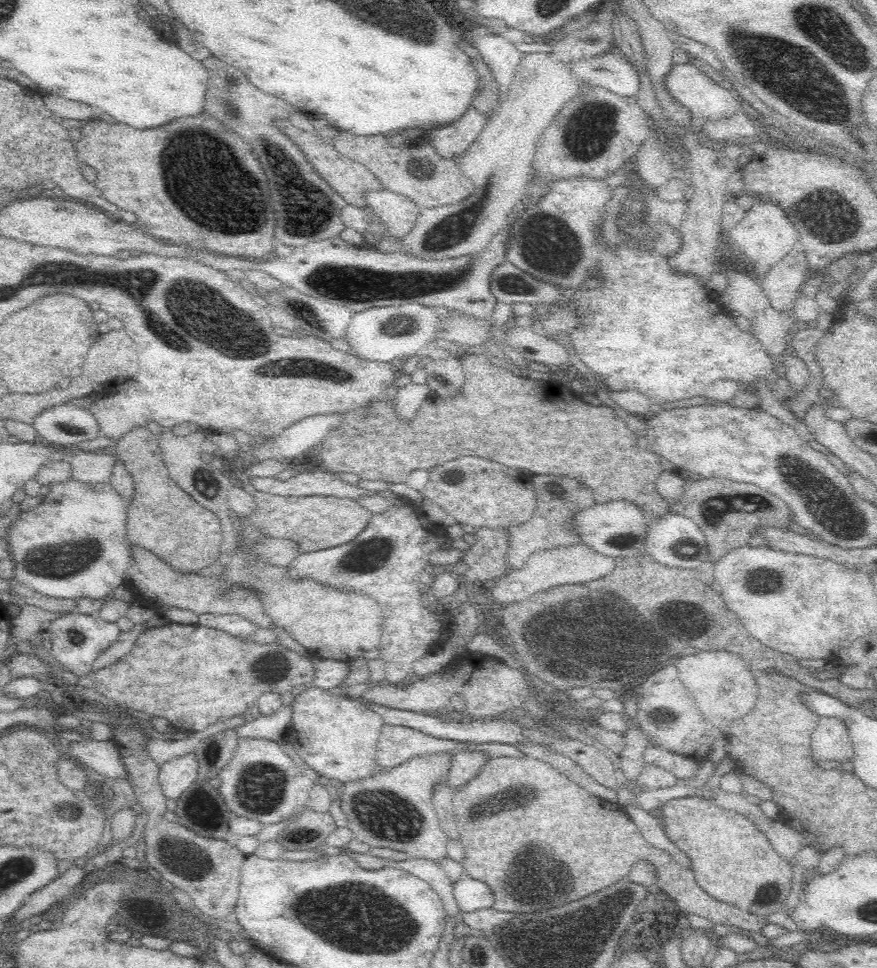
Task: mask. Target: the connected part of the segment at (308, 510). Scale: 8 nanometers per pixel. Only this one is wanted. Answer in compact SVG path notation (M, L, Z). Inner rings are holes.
M258 491L253 494L253 497L256 502L256 512L250 518L250 524L256 526L258 530L266 528L262 532L268 536L288 538L298 542L300 552L312 552L312 550L346 544L364 530L373 516L368 510L359 506L358 501L351 498L334 498L334 496L280 498L280 496ZM272 528L282 528L282 530L272 530Z

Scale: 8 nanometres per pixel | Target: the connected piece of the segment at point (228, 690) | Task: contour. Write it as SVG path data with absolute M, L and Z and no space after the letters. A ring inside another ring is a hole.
M168 623L146 629L131 651L116 662L91 674L94 690L105 696L109 703L146 712L153 717L165 718L178 731L201 732L211 724L226 721L233 716L243 716L254 708L256 699L264 693L282 695L294 686L308 686L315 675L314 657L305 657L275 642L256 643L218 632L198 624Z

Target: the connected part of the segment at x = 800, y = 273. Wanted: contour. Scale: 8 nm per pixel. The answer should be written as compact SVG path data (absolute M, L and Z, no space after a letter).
M792 250L783 259L765 274L760 285L774 310L792 313L800 287L811 271L806 256L798 250Z

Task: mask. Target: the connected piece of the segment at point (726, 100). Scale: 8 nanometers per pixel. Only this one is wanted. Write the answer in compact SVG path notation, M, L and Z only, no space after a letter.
M673 63L670 66L670 72L664 76L662 85L668 89L668 93L678 103L684 105L689 110L694 129L699 133L702 126L708 124L708 122L722 120L722 118L732 118L737 112L741 111L740 100L734 96L734 92L714 84L694 64Z

